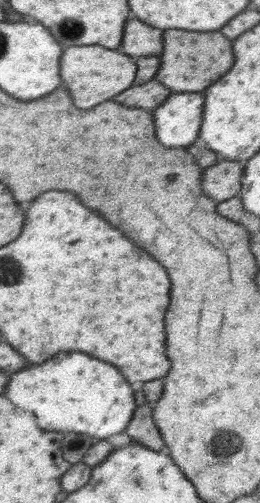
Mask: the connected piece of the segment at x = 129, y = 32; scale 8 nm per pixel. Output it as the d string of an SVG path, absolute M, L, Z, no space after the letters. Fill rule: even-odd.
M130 20L124 28L120 50L128 56L152 56L162 52L162 30L150 28L140 20Z

